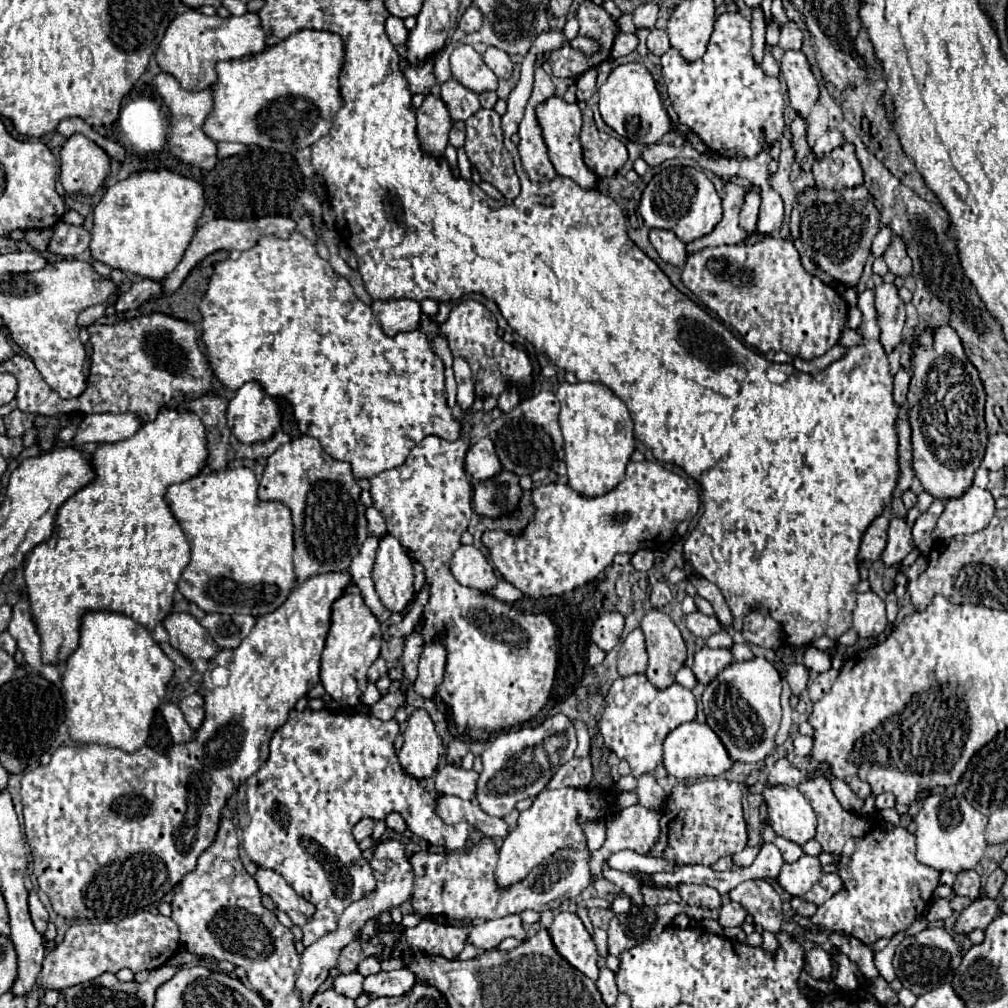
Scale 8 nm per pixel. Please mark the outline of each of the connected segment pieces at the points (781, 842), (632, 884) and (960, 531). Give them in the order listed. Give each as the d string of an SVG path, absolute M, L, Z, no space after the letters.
M775 835L775 837L773 837L773 843L781 849L785 863L795 863L799 857L803 857L803 855L805 855L805 853L803 853L803 849L801 849L799 845L795 845L795 843L791 843L791 841L783 839L781 835Z
M607 865L603 867L603 877L611 883L615 883L631 901L631 905L643 905L643 891L641 891L641 883L631 875L631 873L623 873L623 871L615 871L609 869Z
M971 485L961 497L949 499L939 517L933 539L949 539L955 535L971 535L985 529L995 515L995 499L987 489Z

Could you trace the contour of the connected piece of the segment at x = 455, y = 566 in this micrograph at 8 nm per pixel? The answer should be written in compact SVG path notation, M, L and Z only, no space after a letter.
M461 545L451 559L451 573L459 585L473 589L491 589L495 585L497 575L493 565L485 559L485 555L473 545Z

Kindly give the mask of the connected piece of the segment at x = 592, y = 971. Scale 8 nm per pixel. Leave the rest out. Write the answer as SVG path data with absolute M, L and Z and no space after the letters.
M559 913L549 929L557 953L589 979L597 979L597 949L575 913Z

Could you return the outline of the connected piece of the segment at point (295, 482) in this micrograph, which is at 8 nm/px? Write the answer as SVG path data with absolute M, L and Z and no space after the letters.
M303 435L299 439L293 439L285 445L281 445L265 465L265 473L259 481L259 499L261 501L281 501L285 503L293 513L293 525L295 525L295 573L299 581L305 581L307 577L315 573L327 573L327 571L347 571L351 559L359 553L367 533L367 519L365 511L367 507L361 503L361 487L357 485L355 477L351 475L351 465L345 461L335 461L331 455L327 455L321 449L321 443L315 437Z

